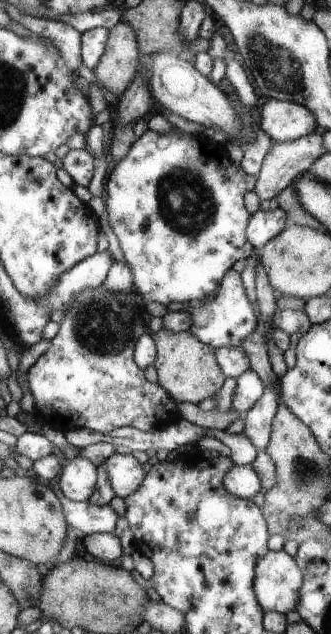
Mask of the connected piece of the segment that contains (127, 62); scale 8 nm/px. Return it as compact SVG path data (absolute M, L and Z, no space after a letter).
M119 21L109 30L109 39L100 65L95 67L99 83L115 96L123 95L136 77L139 63L136 32L129 23Z

